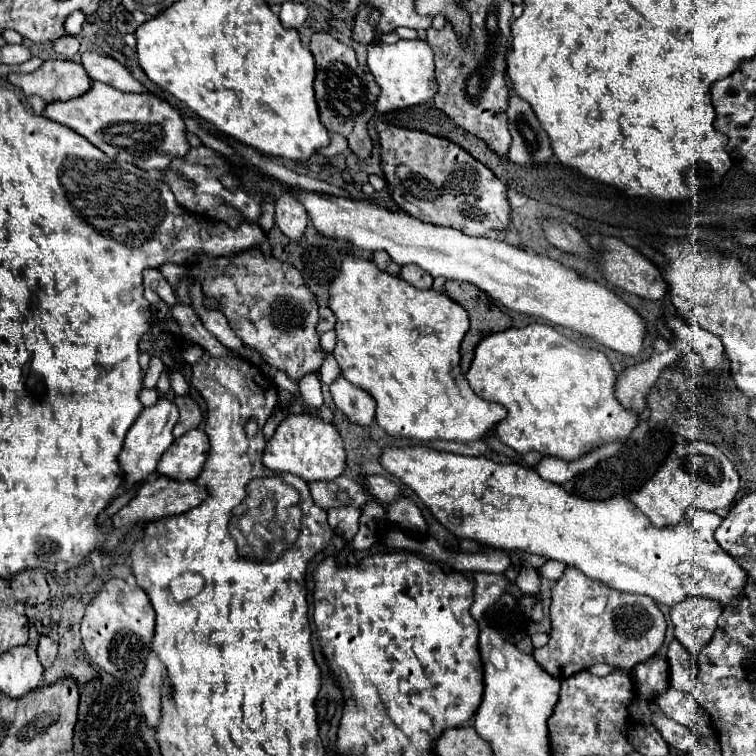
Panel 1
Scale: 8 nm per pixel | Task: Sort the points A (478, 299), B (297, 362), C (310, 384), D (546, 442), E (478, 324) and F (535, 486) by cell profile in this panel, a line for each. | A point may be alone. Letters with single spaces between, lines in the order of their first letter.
A E
B
C
D
F

